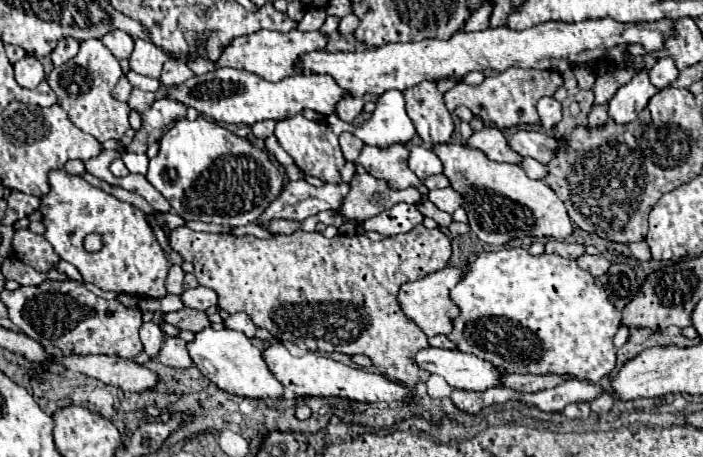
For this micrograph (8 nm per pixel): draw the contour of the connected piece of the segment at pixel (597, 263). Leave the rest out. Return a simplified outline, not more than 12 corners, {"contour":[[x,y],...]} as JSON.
{"contour":[[582,255],[578,267],[594,277],[608,271],[610,261],[602,255]]}

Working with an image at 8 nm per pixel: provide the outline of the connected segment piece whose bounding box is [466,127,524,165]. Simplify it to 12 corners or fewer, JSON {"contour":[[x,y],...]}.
{"contour":[[496,127],[474,133],[468,147],[484,151],[492,161],[522,163]]}

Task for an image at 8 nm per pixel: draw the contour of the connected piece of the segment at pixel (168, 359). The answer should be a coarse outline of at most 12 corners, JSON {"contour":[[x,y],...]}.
{"contour":[[180,337],[164,339],[158,353],[162,365],[192,365]]}

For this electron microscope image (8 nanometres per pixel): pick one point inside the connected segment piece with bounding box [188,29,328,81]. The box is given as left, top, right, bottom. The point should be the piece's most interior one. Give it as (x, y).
(274, 56)

